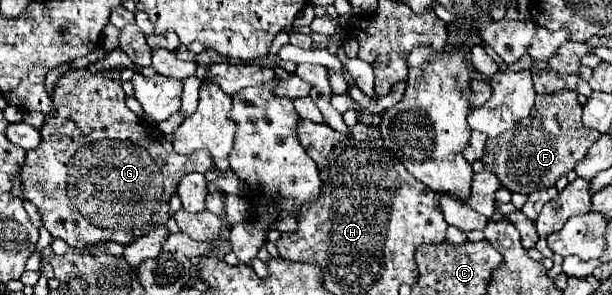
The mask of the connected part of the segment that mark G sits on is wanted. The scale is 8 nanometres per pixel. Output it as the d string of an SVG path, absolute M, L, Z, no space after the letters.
M79 69L79 71L69 71L65 73L55 87L55 95L53 95L53 115L45 115L45 125L41 127L41 145L33 151L29 151L25 165L21 167L21 177L23 177L23 189L25 189L25 199L31 201L33 205L37 205L43 225L49 229L53 239L63 239L69 247L75 249L83 249L95 241L115 241L119 245L129 245L133 243L137 237L151 233L157 225L165 225L167 219L171 217L169 213L169 197L173 193L177 193L177 185L181 183L181 177L185 177L187 173L205 173L213 169L213 159L209 157L209 153L205 153L203 149L191 155L179 155L175 153L173 145L169 141L165 141L165 135L149 125L147 121L143 121L139 115L135 115L127 105L125 105L125 93L121 89L121 71L101 71L97 75L91 75L87 69Z

